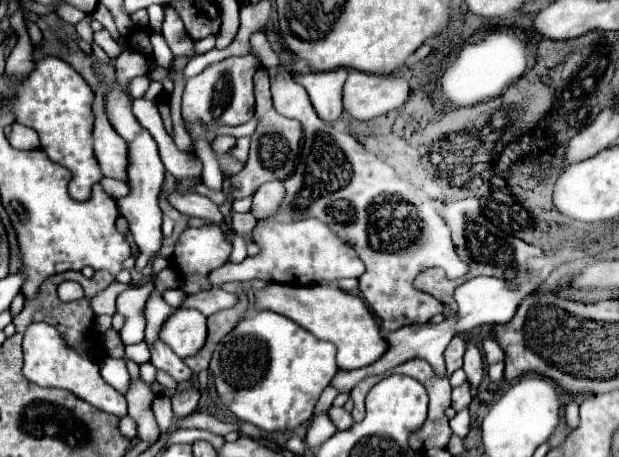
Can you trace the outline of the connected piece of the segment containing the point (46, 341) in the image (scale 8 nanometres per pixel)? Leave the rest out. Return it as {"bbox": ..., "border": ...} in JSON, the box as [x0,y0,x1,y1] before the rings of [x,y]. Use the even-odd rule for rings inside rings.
{"bbox":[23,323,127,417],"border":[[[47,323],[29,325],[25,331],[25,337],[23,337],[23,353],[25,353],[23,377],[29,383],[41,385],[41,387],[67,389],[101,411],[113,413],[117,417],[127,415],[127,401],[123,399],[121,393],[117,393],[113,387],[109,387],[109,383],[103,381],[103,377],[99,375],[99,363],[95,359],[79,355],[71,347],[67,347],[55,327],[47,325]]]}

